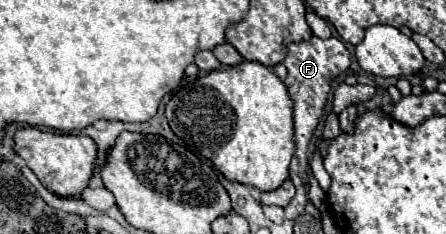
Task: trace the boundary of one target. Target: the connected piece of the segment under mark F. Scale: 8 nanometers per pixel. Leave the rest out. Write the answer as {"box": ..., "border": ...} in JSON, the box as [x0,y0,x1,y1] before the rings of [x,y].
{"box":[284,36,350,210],"border":[[[312,36],[310,40],[288,44],[288,54],[284,58],[284,66],[288,70],[288,76],[284,78],[284,86],[288,88],[288,94],[290,94],[290,98],[294,102],[294,142],[296,142],[296,156],[300,160],[300,164],[306,168],[306,174],[310,178],[308,196],[310,196],[312,204],[318,210],[326,210],[326,194],[320,190],[318,182],[310,174],[306,152],[308,152],[308,142],[310,142],[310,138],[312,138],[318,122],[320,122],[320,116],[324,112],[324,106],[326,106],[326,100],[328,100],[328,92],[332,88],[330,86],[332,80],[350,66],[350,52],[342,44],[342,40],[338,40],[338,38],[322,40],[318,36]]]}

